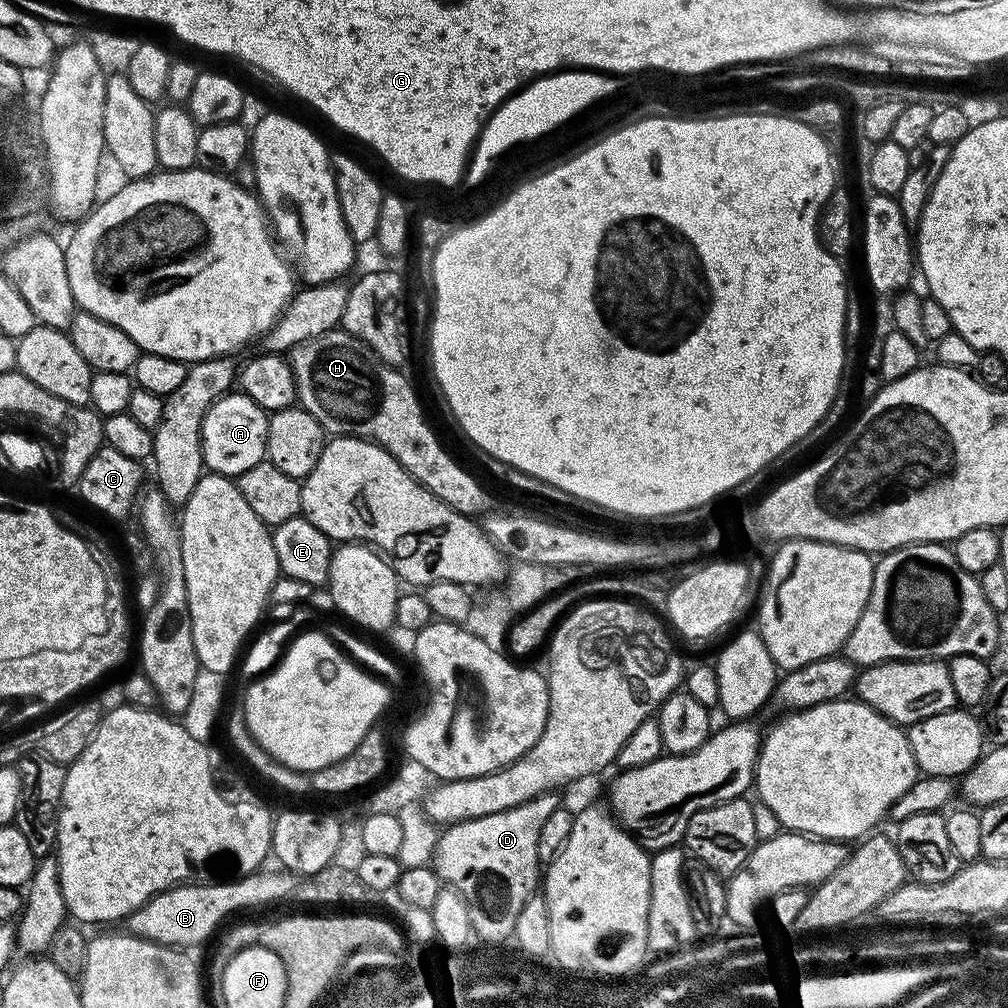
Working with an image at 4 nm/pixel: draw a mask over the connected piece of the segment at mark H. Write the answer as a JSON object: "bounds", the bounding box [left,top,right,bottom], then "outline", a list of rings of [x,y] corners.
{"bounds":[290,330,494,518],"outline":[[[333,330],[322,334],[318,338],[313,340],[307,340],[298,345],[298,347],[293,348],[290,353],[290,363],[292,366],[292,373],[296,379],[296,399],[298,401],[299,407],[305,408],[311,414],[316,421],[324,427],[325,433],[331,434],[333,437],[338,436],[357,436],[360,440],[368,440],[372,444],[378,445],[379,448],[384,448],[393,458],[404,467],[405,470],[409,472],[413,478],[416,479],[420,485],[426,490],[430,490],[434,493],[436,497],[442,502],[446,502],[446,506],[450,506],[455,512],[460,512],[464,516],[471,516],[473,518],[483,517],[485,514],[493,511],[494,504],[492,504],[492,496],[447,452],[446,449],[440,445],[440,440],[438,437],[432,433],[432,428],[428,425],[428,420],[424,417],[424,412],[420,409],[420,400],[416,397],[416,392],[412,389],[412,384],[403,376],[403,371],[397,370],[391,364],[383,364],[378,357],[372,355],[371,352],[365,348],[364,343],[358,338],[354,338],[348,332],[343,330]]]}

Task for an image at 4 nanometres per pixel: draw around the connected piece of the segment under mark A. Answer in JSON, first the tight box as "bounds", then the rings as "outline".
{"bounds":[202,390,269,478],"outline":[[[239,390],[216,400],[202,422],[202,454],[209,473],[235,478],[250,466],[258,466],[266,456],[266,430],[269,413]]]}

